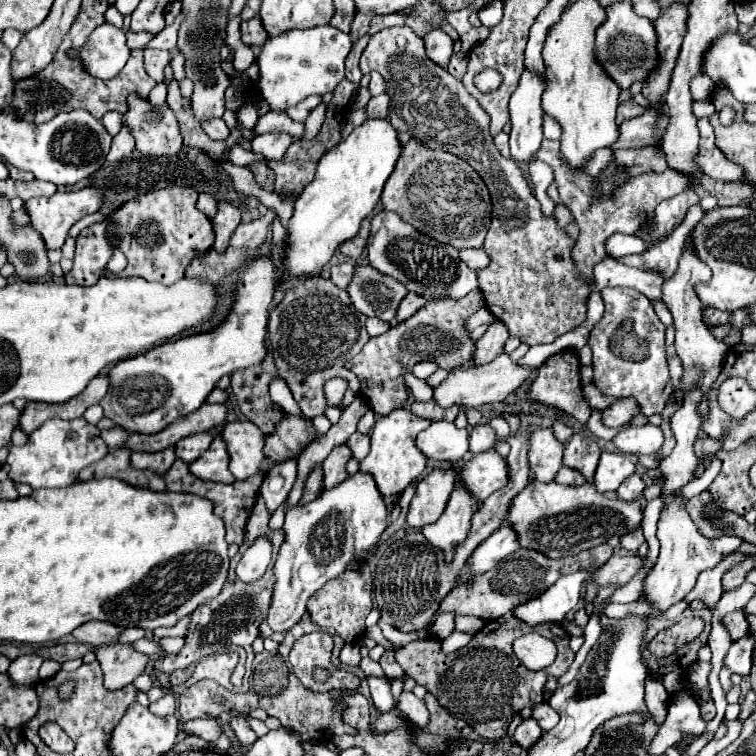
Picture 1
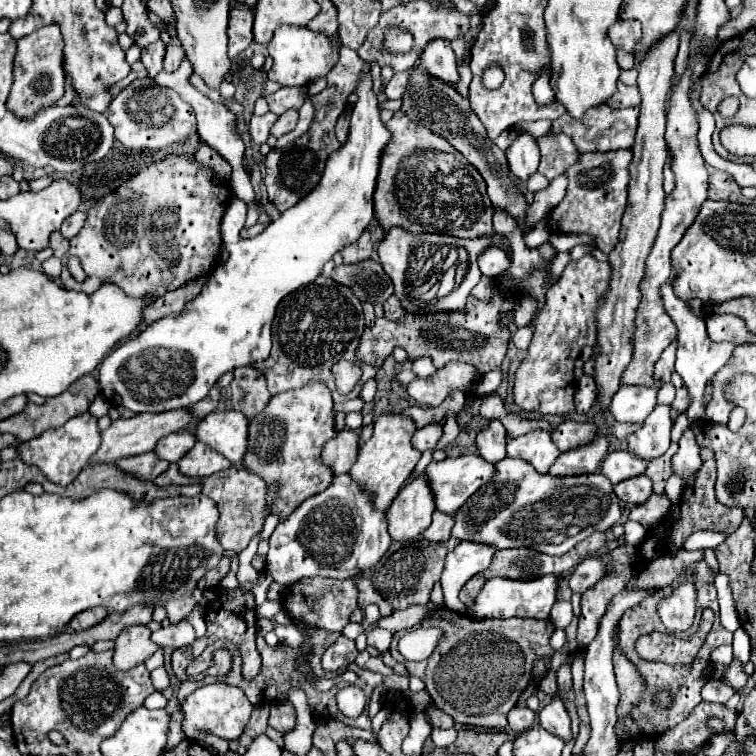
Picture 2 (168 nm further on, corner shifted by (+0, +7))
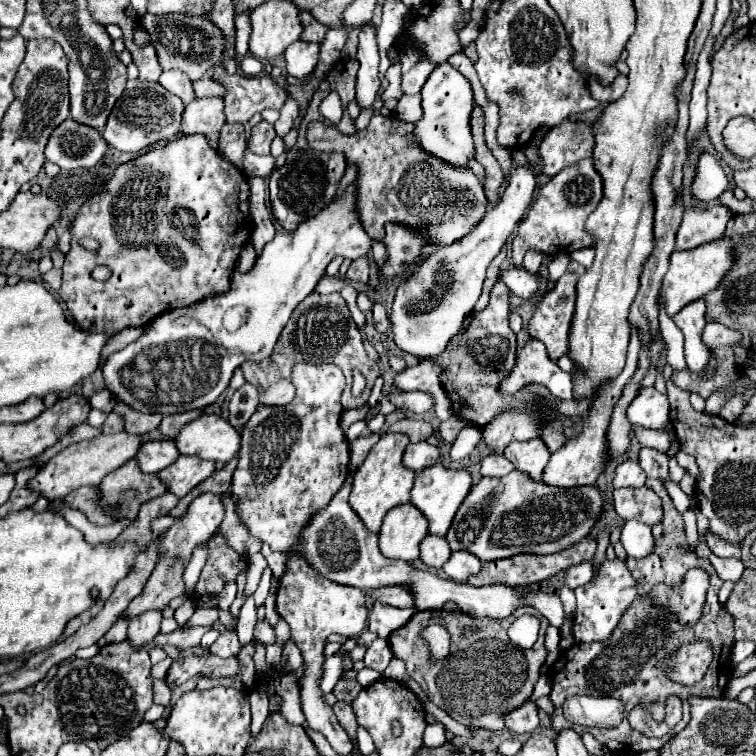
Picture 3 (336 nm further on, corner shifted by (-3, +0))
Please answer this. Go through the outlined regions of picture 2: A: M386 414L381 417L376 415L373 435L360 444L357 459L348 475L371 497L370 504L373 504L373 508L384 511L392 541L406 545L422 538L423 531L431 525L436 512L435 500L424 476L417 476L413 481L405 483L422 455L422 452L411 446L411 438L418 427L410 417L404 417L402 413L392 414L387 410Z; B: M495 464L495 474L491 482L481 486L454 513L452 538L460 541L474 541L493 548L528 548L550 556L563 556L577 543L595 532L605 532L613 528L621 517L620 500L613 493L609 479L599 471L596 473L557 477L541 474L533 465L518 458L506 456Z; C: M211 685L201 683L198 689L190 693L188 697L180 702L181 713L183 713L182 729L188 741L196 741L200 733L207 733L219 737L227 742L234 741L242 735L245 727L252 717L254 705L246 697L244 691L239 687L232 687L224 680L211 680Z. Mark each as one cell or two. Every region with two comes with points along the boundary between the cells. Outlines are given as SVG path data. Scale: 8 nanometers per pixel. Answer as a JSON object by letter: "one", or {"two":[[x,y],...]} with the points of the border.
{"A":{"two":[[405,483],[393,498],[384,512]]},"B":"one","C":"one"}

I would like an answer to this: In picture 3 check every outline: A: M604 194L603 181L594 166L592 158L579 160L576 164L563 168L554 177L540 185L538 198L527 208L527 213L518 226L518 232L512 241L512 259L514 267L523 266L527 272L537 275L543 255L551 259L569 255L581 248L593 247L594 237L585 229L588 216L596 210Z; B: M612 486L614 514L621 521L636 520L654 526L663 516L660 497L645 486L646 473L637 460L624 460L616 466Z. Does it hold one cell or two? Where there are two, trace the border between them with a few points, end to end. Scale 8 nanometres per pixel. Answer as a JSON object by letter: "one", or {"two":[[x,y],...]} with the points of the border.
{"A":{"two":[[543,254],[538,250],[530,248],[522,258],[522,265]]},"B":{"two":[[644,485],[629,487],[614,489]]}}

